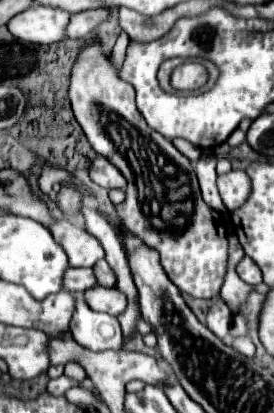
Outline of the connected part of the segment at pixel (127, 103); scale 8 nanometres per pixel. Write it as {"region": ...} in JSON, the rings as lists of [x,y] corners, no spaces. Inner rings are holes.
{"region":[[[88,42],[80,50],[80,56],[72,68],[70,102],[72,102],[72,112],[92,148],[100,156],[108,158],[128,180],[126,200],[116,206],[116,214],[120,218],[122,228],[160,254],[160,264],[164,272],[182,294],[204,300],[216,298],[224,284],[224,276],[228,272],[228,232],[222,222],[222,216],[202,200],[190,160],[168,138],[160,136],[160,132],[144,124],[144,118],[140,116],[134,102],[134,88],[124,80],[120,80],[118,72],[114,70],[112,64],[108,64],[106,56],[100,52],[96,42]]]}

